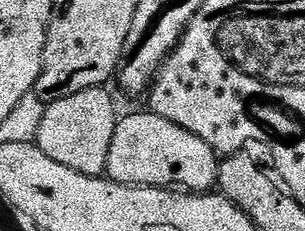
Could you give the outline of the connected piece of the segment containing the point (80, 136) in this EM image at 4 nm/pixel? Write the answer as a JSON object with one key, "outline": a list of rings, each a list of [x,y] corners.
{"outline":[[[104,86],[82,90],[47,105],[34,141],[46,158],[54,158],[54,162],[62,162],[62,166],[70,166],[70,170],[78,170],[78,174],[104,176],[107,173],[110,142],[114,142],[118,119],[116,104],[108,90]]]}

